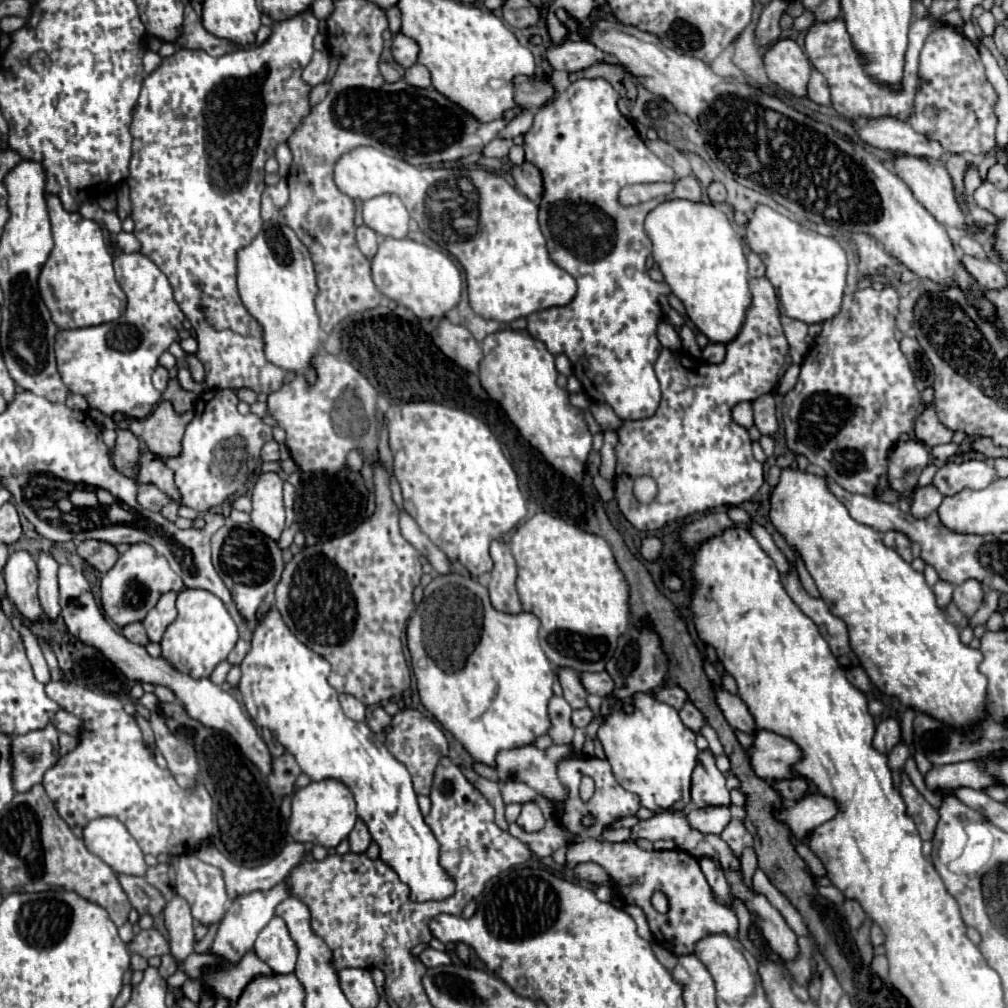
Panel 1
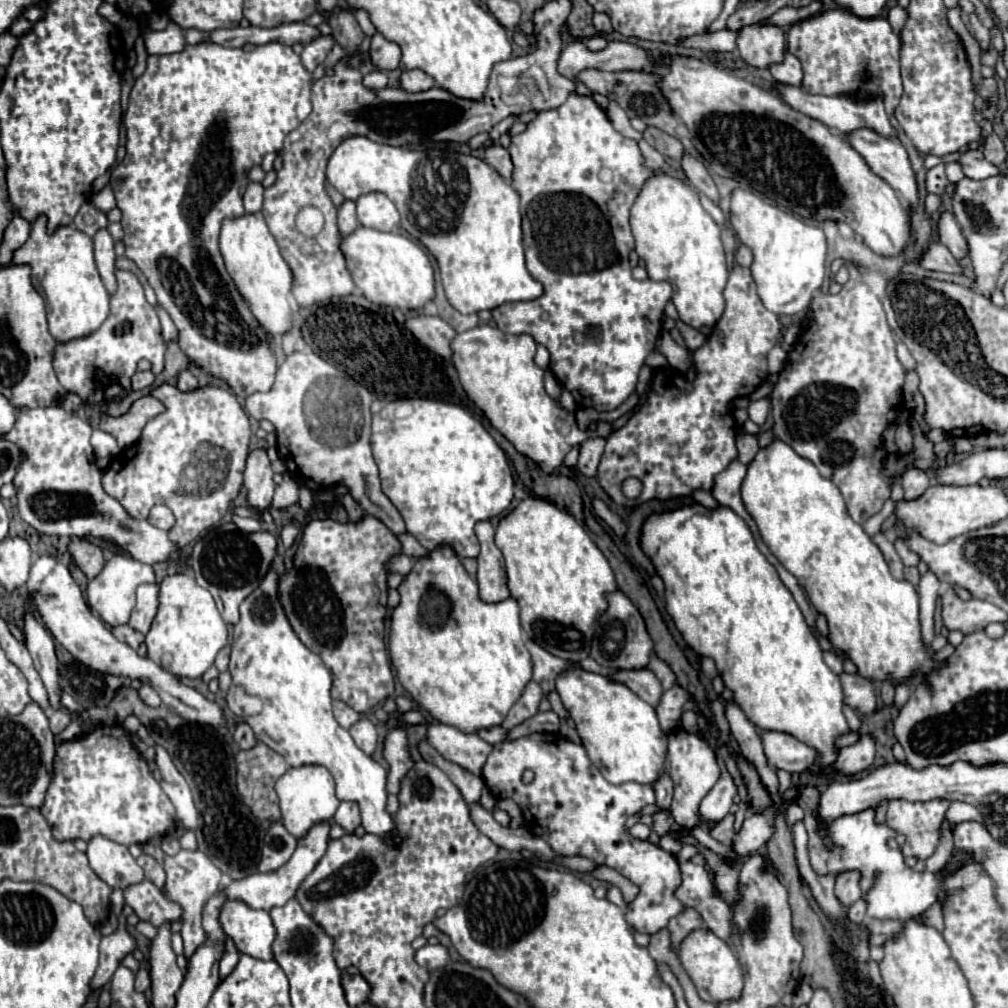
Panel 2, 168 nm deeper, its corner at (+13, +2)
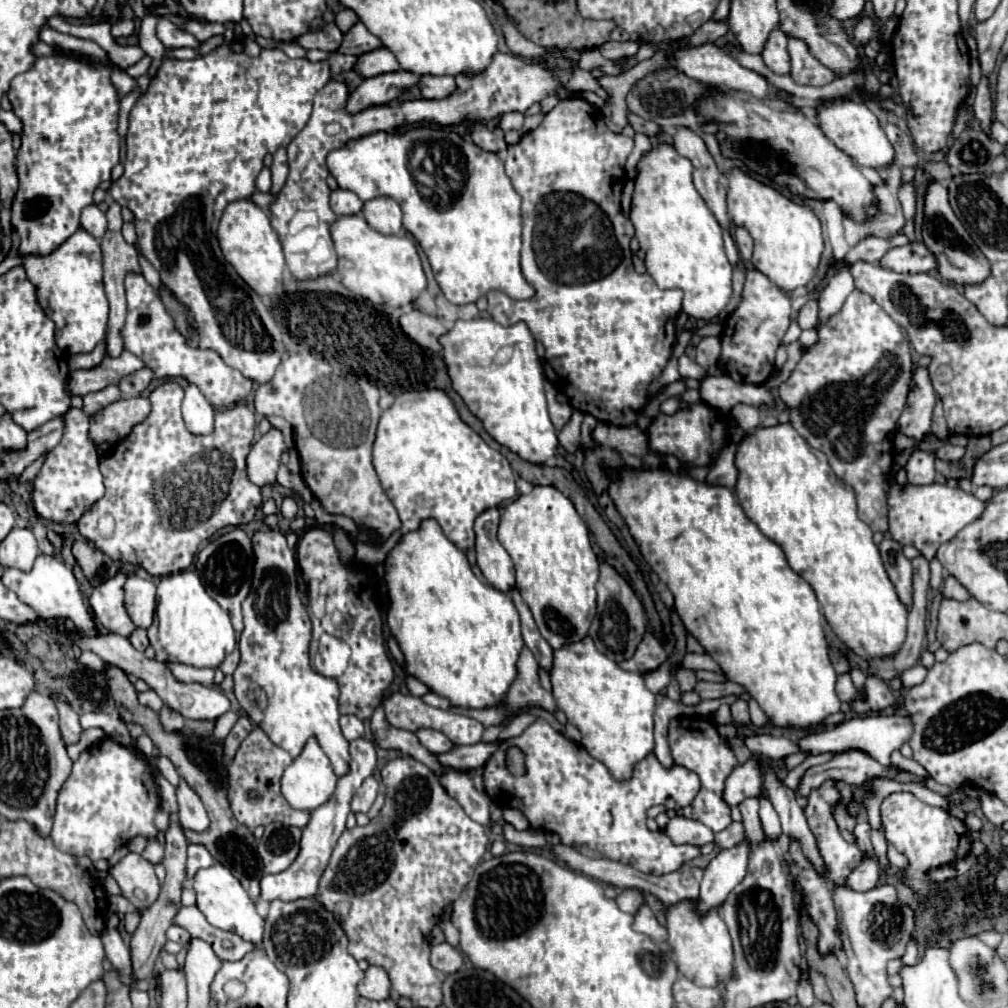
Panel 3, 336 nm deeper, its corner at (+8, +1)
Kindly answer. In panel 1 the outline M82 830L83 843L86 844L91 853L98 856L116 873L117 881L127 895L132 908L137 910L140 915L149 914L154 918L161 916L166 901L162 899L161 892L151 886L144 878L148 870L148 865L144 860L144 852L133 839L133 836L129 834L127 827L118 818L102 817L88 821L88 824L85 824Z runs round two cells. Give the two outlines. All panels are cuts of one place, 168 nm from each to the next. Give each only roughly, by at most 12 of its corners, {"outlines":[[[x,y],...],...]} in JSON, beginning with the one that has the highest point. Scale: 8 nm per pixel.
{"outlines":[[[118,818],[82,827],[114,873],[144,876],[144,852]],[[116,873],[133,909],[161,916],[166,901],[144,876]]]}

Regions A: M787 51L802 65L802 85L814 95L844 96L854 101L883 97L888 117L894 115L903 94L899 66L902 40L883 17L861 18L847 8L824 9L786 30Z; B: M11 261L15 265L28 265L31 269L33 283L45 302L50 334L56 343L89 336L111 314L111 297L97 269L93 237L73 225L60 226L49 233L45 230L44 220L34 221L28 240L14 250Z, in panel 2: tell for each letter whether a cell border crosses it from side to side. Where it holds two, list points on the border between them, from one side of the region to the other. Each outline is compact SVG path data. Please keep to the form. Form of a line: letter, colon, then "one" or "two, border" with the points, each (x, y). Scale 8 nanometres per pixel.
A: one
B: one

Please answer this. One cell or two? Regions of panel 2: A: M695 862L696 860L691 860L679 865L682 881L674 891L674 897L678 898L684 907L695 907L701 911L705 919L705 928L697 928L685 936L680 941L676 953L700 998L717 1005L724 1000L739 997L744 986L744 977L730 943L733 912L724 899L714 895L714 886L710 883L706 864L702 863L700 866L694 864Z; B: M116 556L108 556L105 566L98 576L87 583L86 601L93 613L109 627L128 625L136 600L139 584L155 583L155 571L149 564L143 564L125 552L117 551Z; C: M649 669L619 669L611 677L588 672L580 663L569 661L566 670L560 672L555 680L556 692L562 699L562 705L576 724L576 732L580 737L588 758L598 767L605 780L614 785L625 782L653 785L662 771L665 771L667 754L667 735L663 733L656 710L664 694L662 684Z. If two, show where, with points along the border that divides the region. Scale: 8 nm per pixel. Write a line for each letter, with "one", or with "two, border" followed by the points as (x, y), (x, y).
A: two, border (705, 927), (708, 927), (729, 942)
B: one
C: two, border (610, 678), (625, 683), (654, 709)

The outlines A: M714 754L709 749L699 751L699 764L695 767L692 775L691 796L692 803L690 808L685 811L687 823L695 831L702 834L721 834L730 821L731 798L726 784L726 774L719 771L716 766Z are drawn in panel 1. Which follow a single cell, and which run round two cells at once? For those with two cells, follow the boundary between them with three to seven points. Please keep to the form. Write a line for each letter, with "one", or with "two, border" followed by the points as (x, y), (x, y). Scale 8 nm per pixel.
A: two, border (691, 806), (710, 806), (729, 807)

